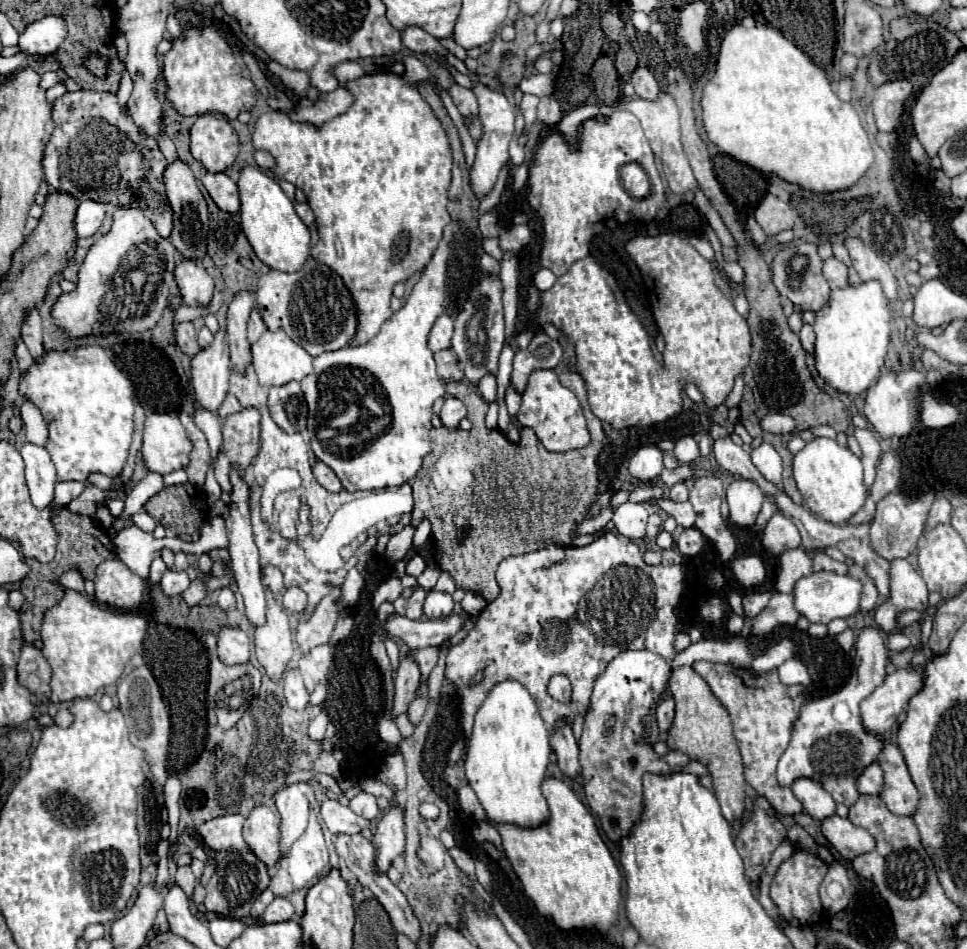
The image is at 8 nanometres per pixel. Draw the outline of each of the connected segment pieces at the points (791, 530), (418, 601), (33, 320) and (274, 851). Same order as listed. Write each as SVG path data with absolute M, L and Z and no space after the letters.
M775 513L761 535L761 545L771 555L781 555L787 549L801 545L801 535L791 519L787 519L783 513Z
M417 587L415 593L411 595L411 599L407 601L407 613L405 613L407 619L415 619L417 621L417 619L423 617L423 601L425 601L425 597L427 597L427 591Z
M37 307L29 309L25 313L25 321L21 327L21 337L33 357L33 361L43 361L45 357L45 349L43 349L43 337L41 337L41 315L37 311Z
M265 805L255 807L243 827L243 837L249 849L267 865L273 867L281 859L279 851L279 815Z

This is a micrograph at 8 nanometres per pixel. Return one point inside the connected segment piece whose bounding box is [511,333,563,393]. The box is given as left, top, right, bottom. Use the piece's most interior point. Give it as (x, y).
(543, 353)

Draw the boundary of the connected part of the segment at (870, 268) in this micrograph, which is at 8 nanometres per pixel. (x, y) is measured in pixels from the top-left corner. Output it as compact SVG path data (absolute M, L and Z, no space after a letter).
M853 237L845 241L845 247L849 249L853 269L859 273L861 281L879 281L883 285L883 293L889 299L889 303L895 303L899 299L897 279L891 273L891 267L885 263L881 255L877 255L873 249L869 249L861 239Z

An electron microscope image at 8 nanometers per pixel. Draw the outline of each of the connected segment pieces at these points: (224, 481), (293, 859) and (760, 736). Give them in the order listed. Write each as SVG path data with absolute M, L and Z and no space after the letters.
M247 407L239 413L227 415L223 421L223 449L219 451L219 455L213 463L215 479L225 493L231 493L231 489L233 489L233 485L229 481L231 467L237 467L237 471L243 473L247 469L247 465L251 463L251 459L257 455L257 451L259 451L259 413L257 413L257 409Z
M315 811L311 813L311 823L307 831L293 843L287 857L287 865L289 865L289 875L293 879L295 889L303 889L311 885L327 869L329 853L327 853L325 837Z
M697 661L691 665L695 673L699 673L711 693L719 699L719 703L727 709L733 721L733 735L739 745L739 753L745 765L745 779L747 783L763 797L769 799L771 807L781 815L797 815L803 811L803 803L793 795L789 787L779 787L775 781L777 761L789 745L791 727L797 719L797 709L787 695L787 685L783 685L777 677L777 671L769 675L753 677L751 671L739 669L733 665L721 665L711 661Z

